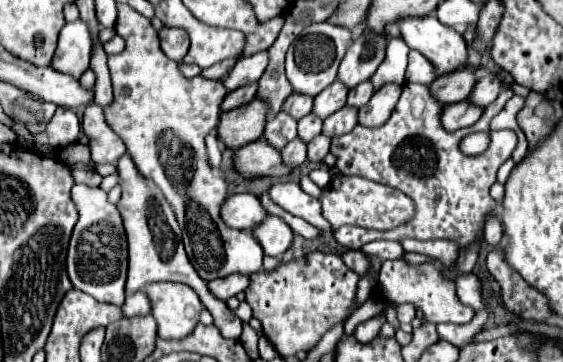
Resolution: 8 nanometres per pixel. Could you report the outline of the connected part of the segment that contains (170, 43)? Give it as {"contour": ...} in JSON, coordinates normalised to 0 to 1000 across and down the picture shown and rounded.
{"contour":[[[288,75],[281,86],[284,102],[284,130],[291,141],[295,157],[309,163],[309,169],[323,169],[327,152],[334,146],[334,91],[327,80],[316,75]]]}

